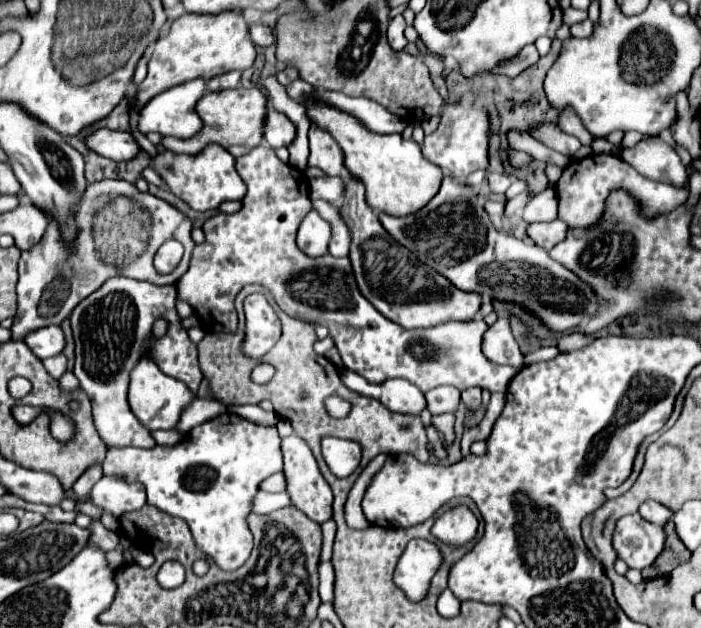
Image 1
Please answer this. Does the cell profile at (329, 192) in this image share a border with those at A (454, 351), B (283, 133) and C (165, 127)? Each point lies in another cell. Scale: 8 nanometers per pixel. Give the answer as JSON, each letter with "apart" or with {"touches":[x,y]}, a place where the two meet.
{"A":{"touches":[309,189]},"B":"apart","C":"apart"}

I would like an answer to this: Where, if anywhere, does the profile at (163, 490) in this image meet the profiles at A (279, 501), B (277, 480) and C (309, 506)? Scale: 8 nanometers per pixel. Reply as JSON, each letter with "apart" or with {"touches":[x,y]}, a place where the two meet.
{"A":{"touches":[253,500]},"B":{"touches":[268,476]},"C":{"touches":[281,455]}}

